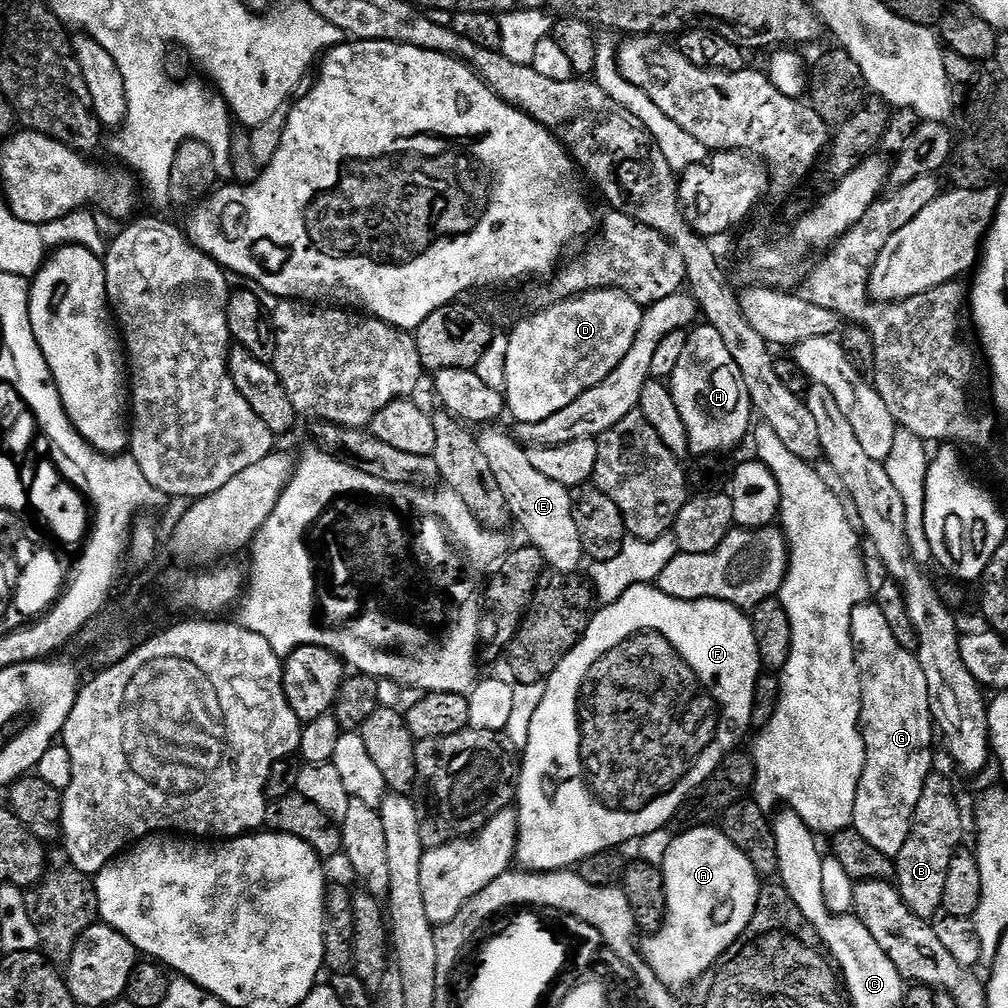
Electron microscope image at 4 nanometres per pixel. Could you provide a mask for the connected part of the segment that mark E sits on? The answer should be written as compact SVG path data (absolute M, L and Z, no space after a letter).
M488 426L479 433L482 454L490 461L490 471L502 490L508 503L508 511L524 527L529 536L531 547L544 555L545 565L554 572L576 572L580 560L585 559L582 538L578 538L578 526L574 526L574 514L570 506L572 497L569 489L558 482L550 482L530 462L525 445L511 435L503 436L495 432L495 427Z

